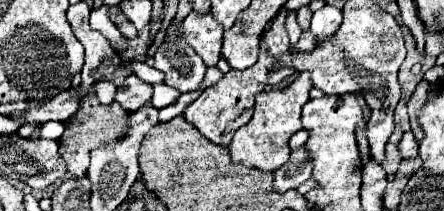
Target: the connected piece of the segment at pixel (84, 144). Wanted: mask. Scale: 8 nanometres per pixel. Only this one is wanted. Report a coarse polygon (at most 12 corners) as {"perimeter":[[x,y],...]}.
{"perimeter":[[95,92],[65,122],[59,152],[73,176],[89,152],[123,138],[129,112],[105,106]]}

